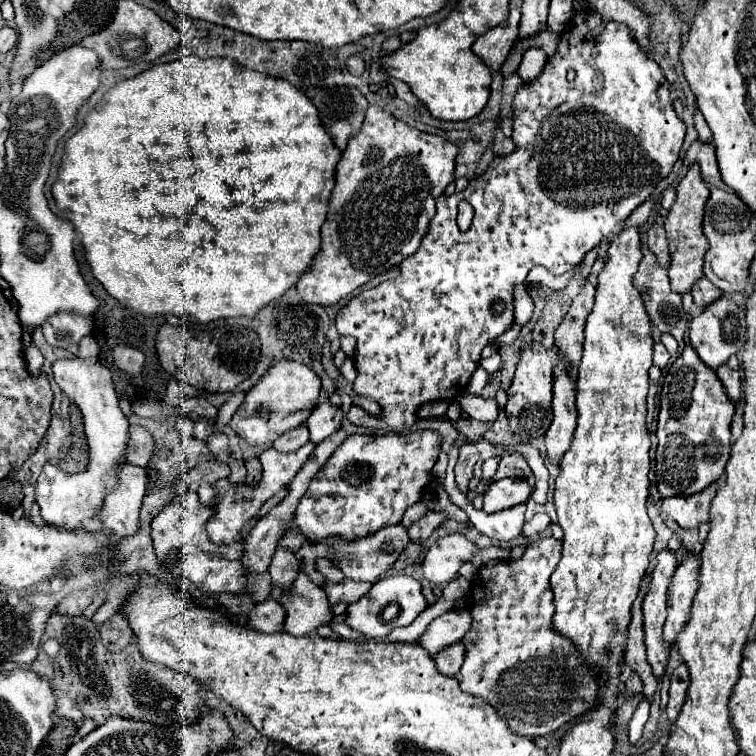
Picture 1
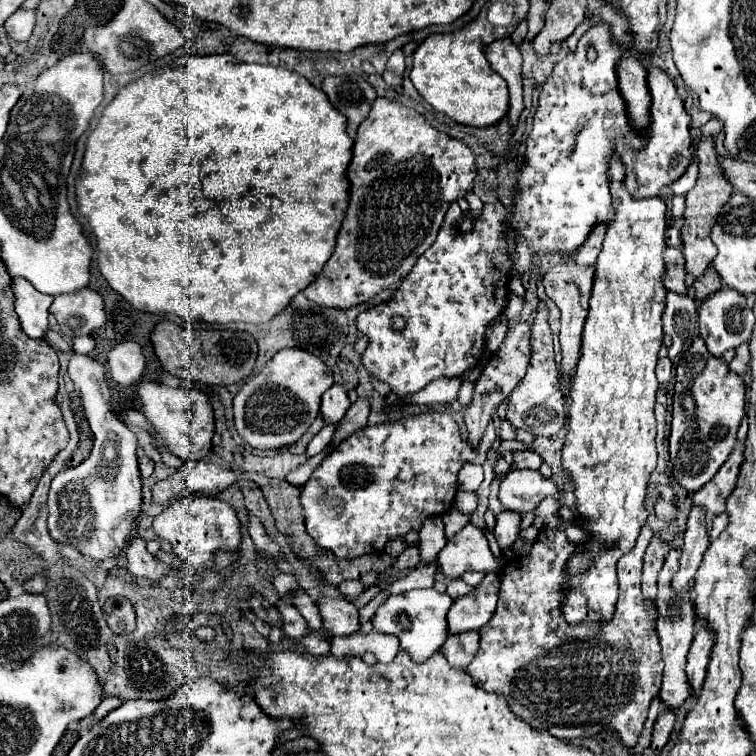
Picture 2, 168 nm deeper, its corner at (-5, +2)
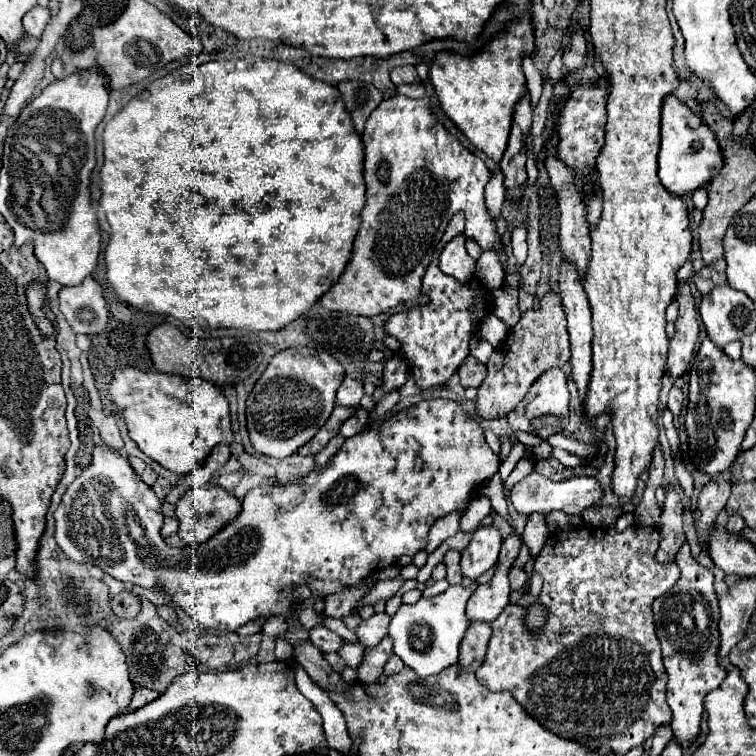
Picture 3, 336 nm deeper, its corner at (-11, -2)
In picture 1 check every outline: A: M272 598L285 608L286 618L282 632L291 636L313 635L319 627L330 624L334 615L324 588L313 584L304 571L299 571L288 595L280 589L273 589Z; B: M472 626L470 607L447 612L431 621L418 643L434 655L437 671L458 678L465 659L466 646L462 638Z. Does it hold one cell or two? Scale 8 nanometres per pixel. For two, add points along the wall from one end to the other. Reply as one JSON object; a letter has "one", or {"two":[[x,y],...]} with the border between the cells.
{"A":"one","B":{"two":[[461,641],[451,643],[433,654]]}}

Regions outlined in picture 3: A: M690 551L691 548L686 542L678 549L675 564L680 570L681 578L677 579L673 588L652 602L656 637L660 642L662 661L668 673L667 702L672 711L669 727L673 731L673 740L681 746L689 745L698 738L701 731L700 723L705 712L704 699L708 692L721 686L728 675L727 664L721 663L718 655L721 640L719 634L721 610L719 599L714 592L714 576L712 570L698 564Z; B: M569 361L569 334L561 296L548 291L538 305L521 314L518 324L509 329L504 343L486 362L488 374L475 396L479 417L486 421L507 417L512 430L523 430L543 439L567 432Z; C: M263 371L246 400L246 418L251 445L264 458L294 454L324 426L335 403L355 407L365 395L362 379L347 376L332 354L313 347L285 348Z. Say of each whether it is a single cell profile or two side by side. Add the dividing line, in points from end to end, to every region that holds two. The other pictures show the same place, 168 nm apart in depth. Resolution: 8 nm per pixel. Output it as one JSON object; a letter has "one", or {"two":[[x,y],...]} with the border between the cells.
{"A":"one","B":{"two":[[567,370],[557,366],[550,367],[528,388],[526,394],[507,416]]},"C":{"two":[[346,375],[336,390],[336,402]]}}

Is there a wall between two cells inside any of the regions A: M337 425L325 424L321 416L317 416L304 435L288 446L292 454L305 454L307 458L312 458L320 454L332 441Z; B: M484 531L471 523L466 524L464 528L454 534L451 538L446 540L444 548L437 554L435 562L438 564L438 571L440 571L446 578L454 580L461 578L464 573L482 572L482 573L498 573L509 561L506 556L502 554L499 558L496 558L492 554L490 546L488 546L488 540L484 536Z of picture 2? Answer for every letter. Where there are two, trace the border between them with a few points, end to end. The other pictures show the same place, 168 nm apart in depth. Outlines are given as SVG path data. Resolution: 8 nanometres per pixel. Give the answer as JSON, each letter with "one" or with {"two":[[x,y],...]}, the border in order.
{"A":{"two":[[325,424],[306,444],[305,453]]},"B":"one"}

